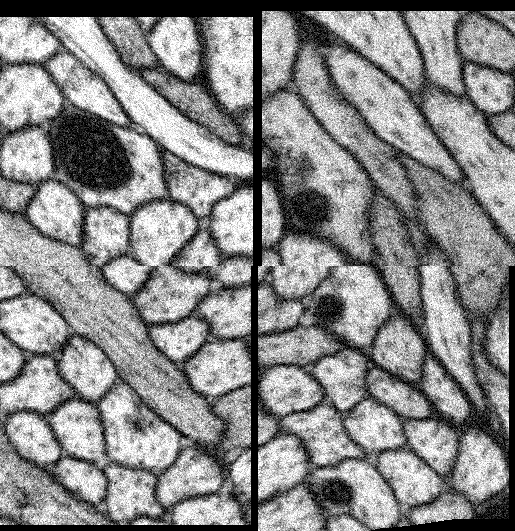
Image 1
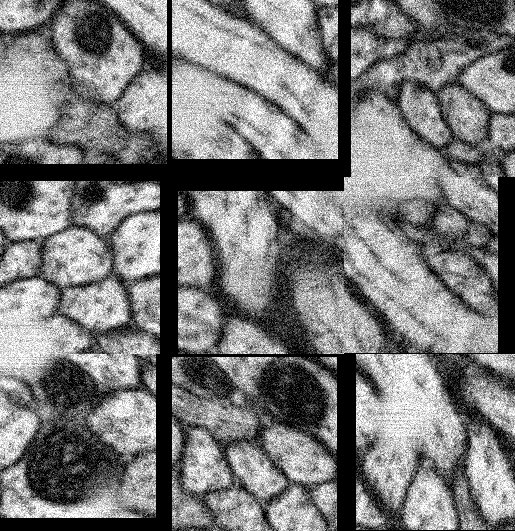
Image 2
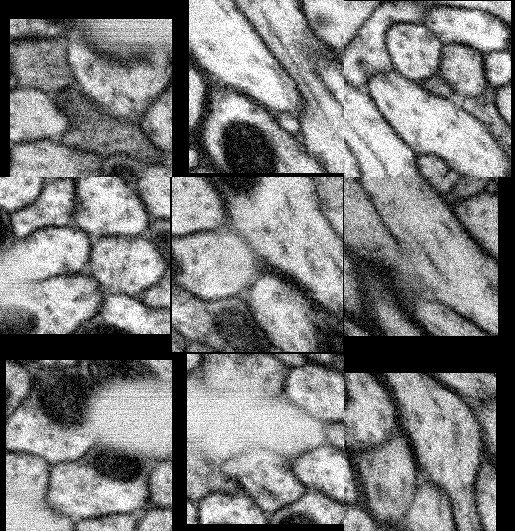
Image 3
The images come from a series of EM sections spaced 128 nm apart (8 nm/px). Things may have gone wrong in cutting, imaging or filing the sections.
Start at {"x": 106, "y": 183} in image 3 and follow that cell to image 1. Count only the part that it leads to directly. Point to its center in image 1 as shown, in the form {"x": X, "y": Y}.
{"x": 158, "y": 235}

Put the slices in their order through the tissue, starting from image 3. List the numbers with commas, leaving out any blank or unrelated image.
3, 2, 1

